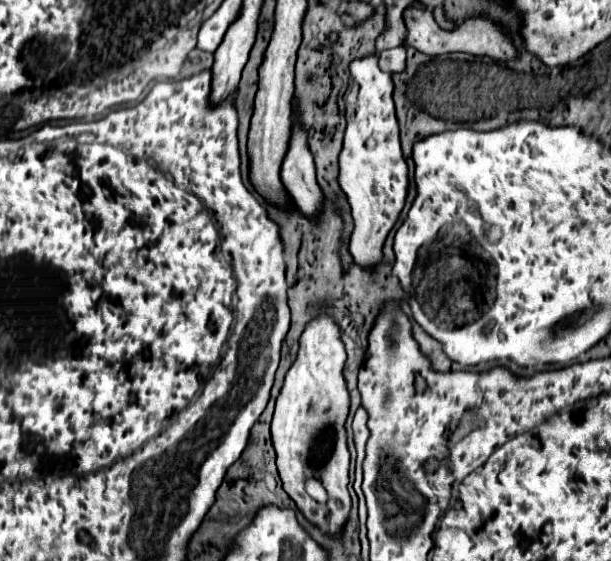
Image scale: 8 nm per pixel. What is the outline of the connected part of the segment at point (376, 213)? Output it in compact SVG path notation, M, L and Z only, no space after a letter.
M378 54L362 56L350 64L350 80L344 94L346 134L340 152L338 182L352 208L354 230L350 254L362 266L382 260L382 244L404 208L408 188L408 168L400 150L400 130L392 100L392 78L378 66Z

